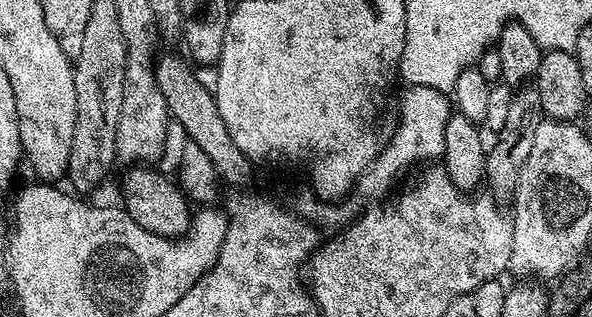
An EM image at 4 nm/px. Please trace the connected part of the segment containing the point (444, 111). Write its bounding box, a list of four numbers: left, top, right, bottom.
[358,84,454,196]

